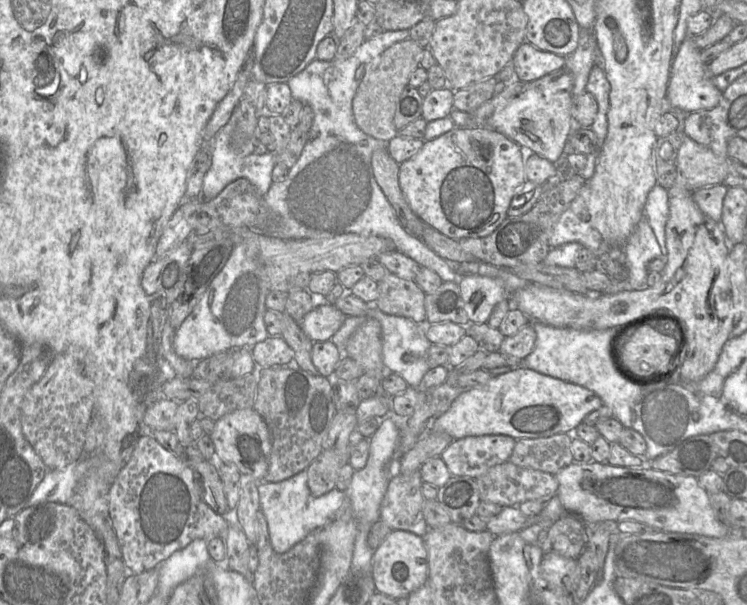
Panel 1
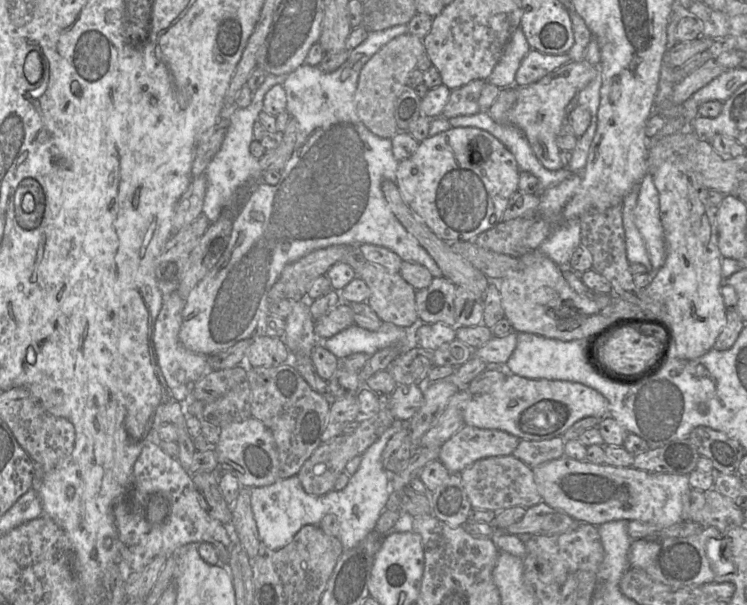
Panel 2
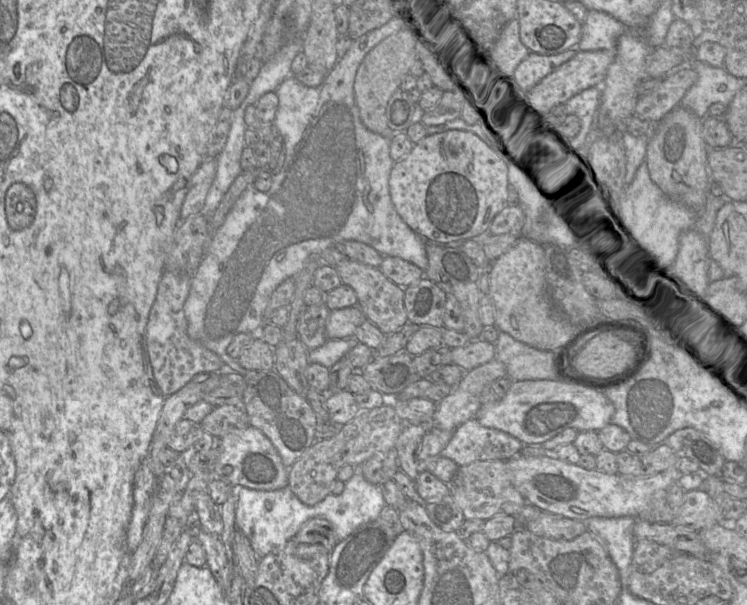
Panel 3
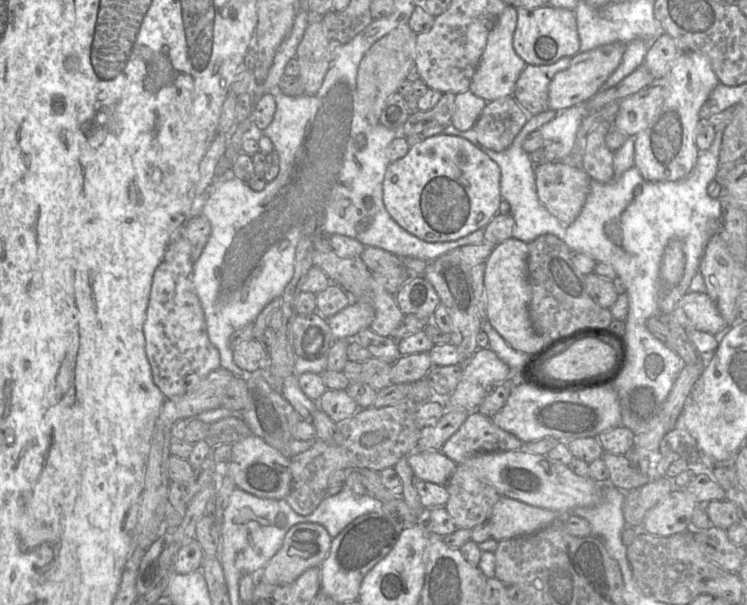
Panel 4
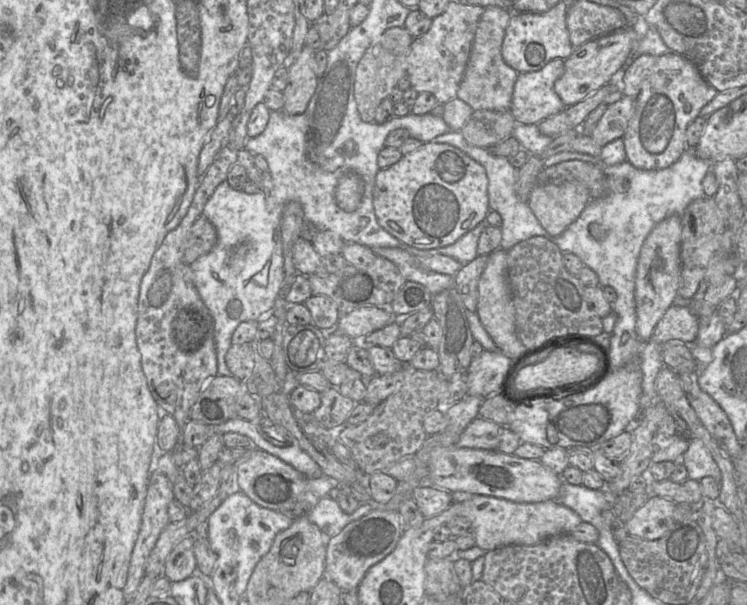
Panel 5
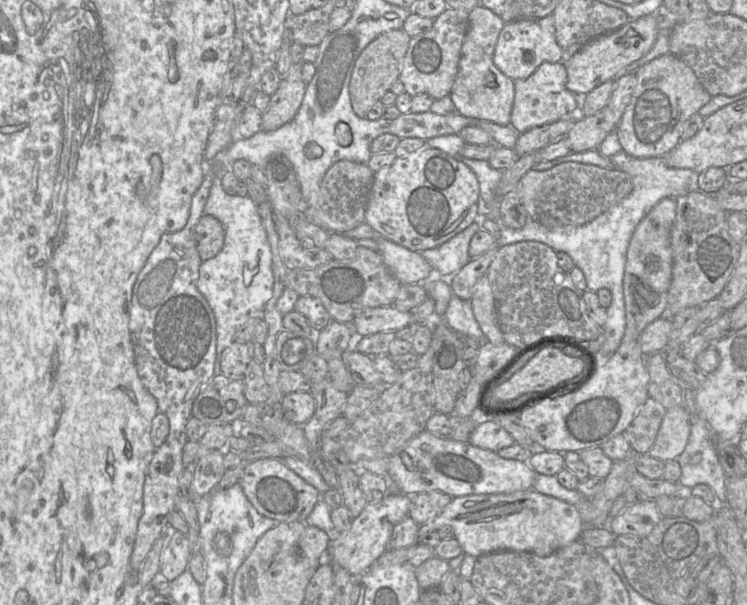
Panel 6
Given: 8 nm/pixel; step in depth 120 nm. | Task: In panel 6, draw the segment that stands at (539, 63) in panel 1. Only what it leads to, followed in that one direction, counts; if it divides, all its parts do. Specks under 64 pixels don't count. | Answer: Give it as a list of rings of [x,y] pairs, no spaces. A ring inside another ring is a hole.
[[[563,62],[542,63],[528,78],[515,80],[510,125],[519,133],[524,133],[537,126],[580,115],[580,98],[567,89],[566,82],[567,72]]]

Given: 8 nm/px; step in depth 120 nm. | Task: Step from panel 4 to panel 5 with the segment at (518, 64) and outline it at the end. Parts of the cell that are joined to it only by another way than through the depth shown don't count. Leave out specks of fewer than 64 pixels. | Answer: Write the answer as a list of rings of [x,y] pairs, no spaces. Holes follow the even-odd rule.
[[[488,6],[480,18],[464,77],[457,91],[457,98],[467,103],[474,111],[510,110],[519,73],[503,60],[502,44],[511,16],[511,9]]]

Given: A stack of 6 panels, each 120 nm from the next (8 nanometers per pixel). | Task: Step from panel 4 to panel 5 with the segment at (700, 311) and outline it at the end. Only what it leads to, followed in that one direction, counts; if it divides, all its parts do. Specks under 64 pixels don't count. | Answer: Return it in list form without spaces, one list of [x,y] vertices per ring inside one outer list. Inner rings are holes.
[[[671,305],[655,326],[651,340],[662,345],[670,340],[693,344],[698,333],[699,320],[687,306]]]

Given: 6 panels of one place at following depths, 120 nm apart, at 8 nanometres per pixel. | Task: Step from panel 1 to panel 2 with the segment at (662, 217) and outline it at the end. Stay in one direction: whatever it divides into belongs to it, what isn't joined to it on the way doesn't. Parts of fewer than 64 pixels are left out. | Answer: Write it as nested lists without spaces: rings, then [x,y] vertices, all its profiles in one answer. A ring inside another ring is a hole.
[[[649,172],[639,183],[634,223],[644,239],[652,269],[658,270],[665,262],[666,244],[660,217],[659,194]]]

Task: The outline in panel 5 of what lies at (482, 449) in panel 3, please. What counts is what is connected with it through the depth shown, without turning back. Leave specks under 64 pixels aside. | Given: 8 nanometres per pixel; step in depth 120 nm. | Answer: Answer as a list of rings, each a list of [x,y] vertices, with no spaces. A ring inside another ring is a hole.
[[[476,417],[461,433],[455,446],[514,454],[521,440],[508,426]]]

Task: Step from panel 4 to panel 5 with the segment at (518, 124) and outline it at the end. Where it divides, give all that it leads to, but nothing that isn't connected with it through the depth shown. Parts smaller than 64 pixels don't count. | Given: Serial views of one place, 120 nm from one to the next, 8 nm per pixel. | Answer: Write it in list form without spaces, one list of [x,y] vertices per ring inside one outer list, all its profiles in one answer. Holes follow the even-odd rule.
[[[477,110],[460,133],[471,145],[490,148],[512,136],[515,125],[516,121],[510,110]]]

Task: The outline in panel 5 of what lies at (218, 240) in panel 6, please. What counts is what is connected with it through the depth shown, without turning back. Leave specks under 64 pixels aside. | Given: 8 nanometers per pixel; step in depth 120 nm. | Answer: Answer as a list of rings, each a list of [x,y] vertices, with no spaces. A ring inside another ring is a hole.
[[[203,215],[195,220],[186,242],[184,262],[192,264],[197,258],[209,253],[218,241],[217,230]]]

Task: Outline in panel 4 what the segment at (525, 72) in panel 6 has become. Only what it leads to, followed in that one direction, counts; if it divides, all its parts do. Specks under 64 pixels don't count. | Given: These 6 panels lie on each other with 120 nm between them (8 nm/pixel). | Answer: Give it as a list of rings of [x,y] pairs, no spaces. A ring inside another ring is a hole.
[[[549,5],[532,10],[517,9],[517,25],[513,48],[526,64],[549,65],[562,57],[573,57],[579,52],[579,36],[574,11]]]

